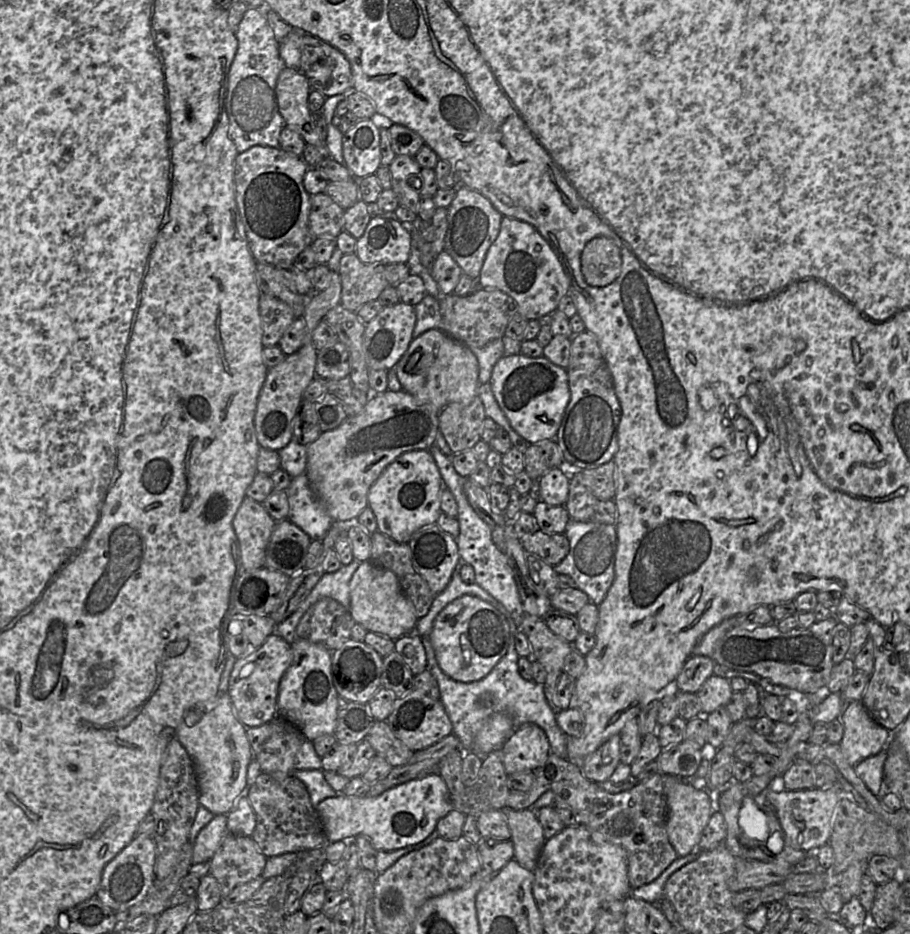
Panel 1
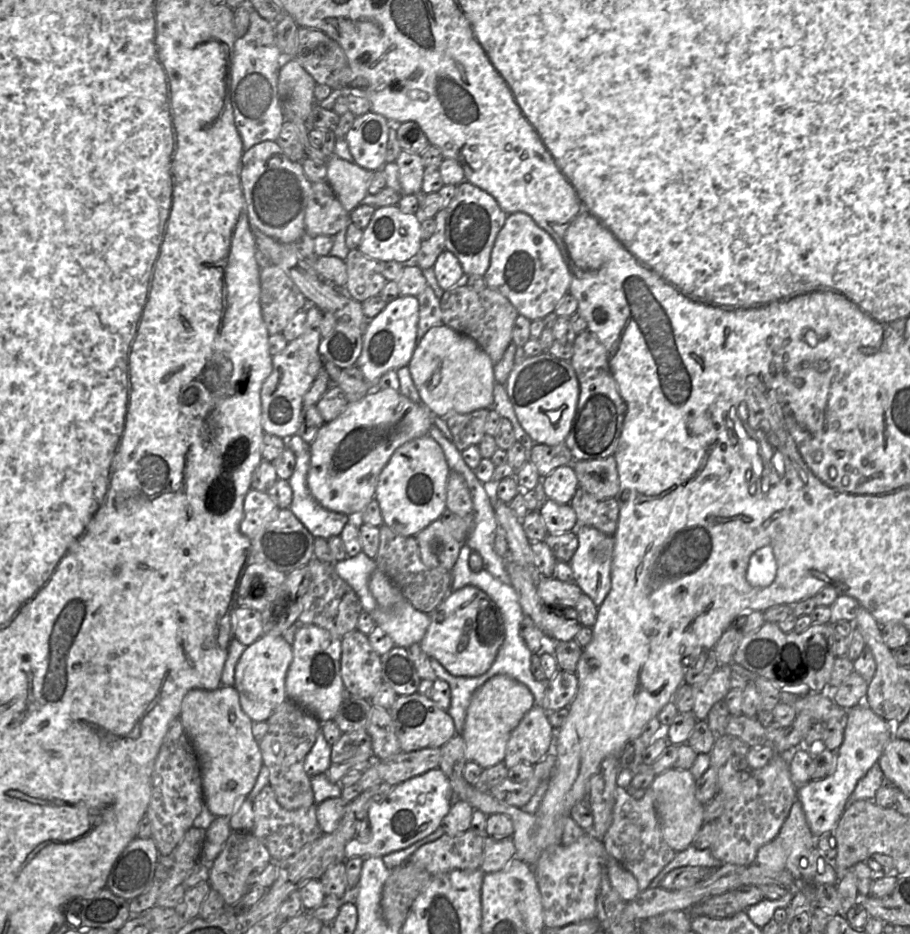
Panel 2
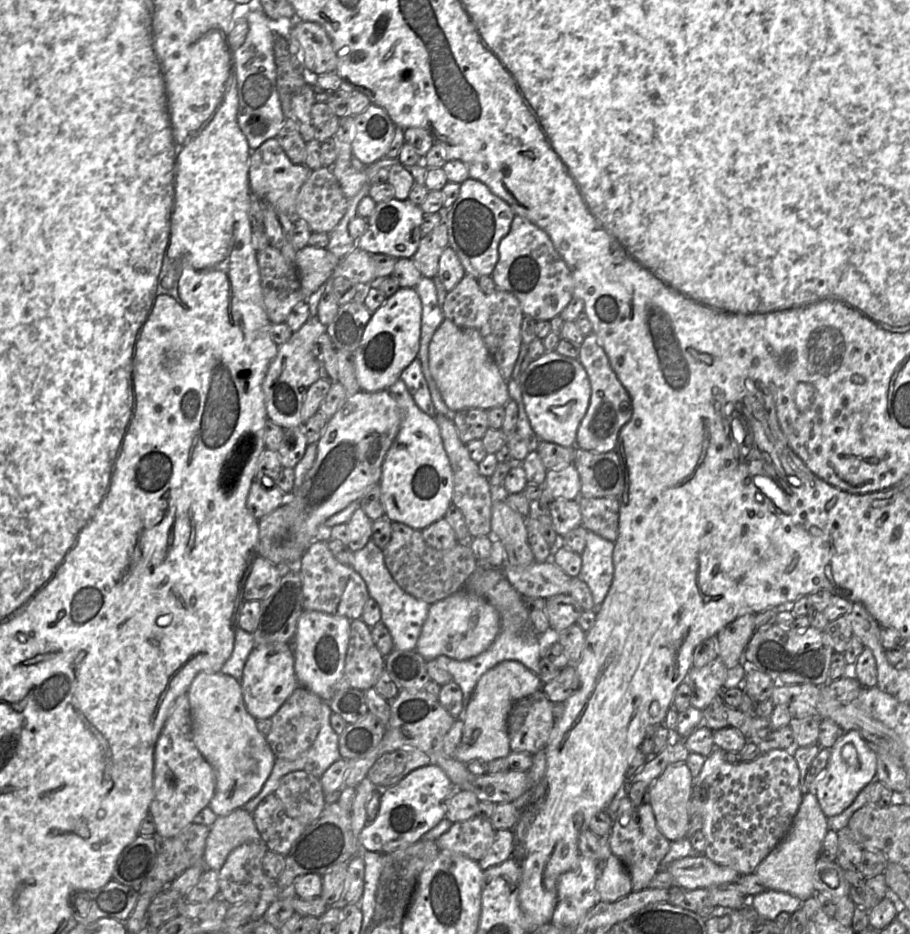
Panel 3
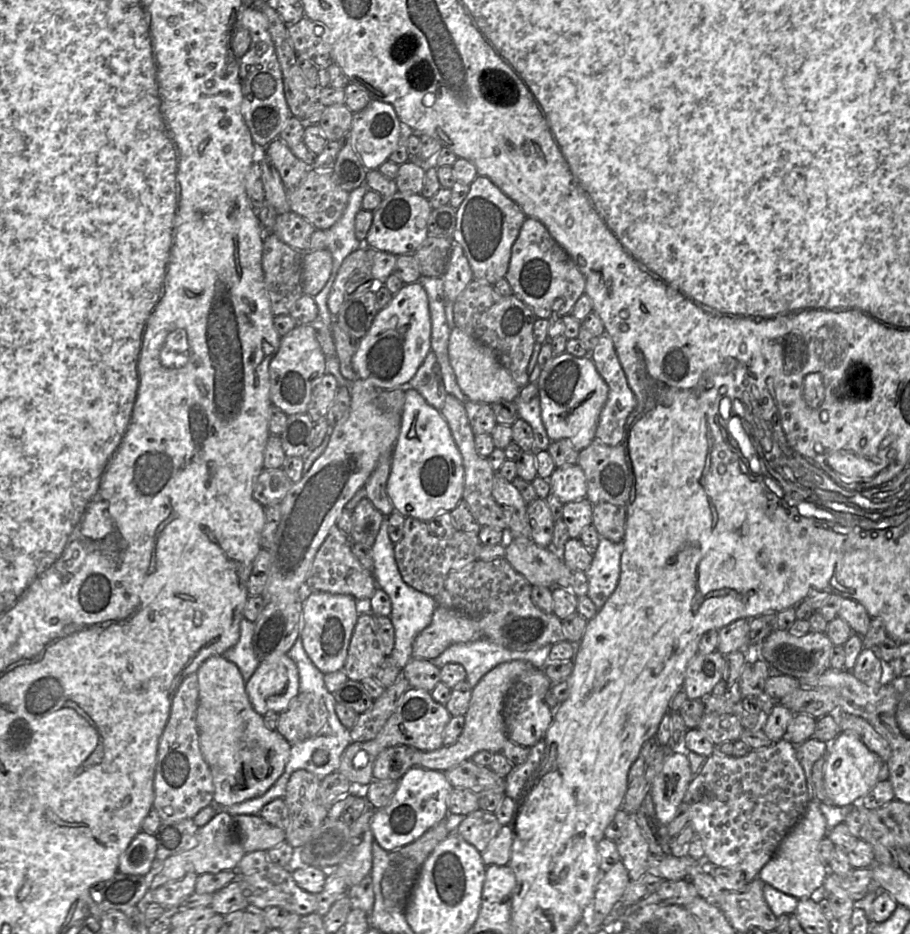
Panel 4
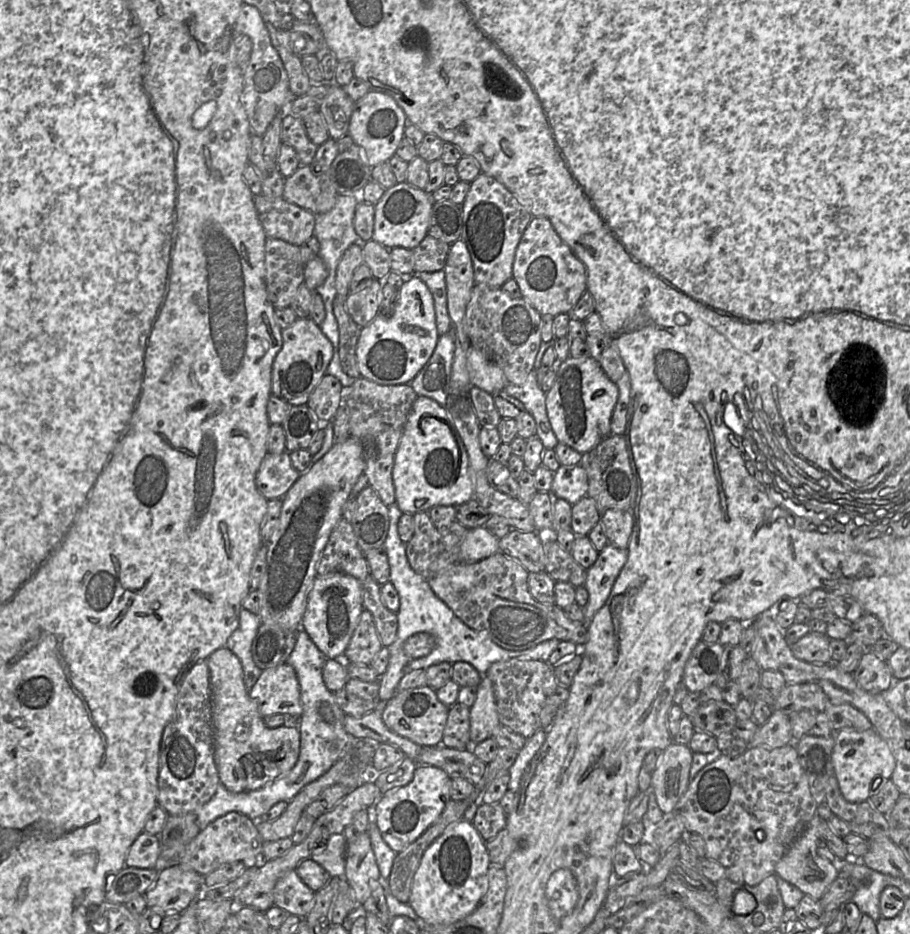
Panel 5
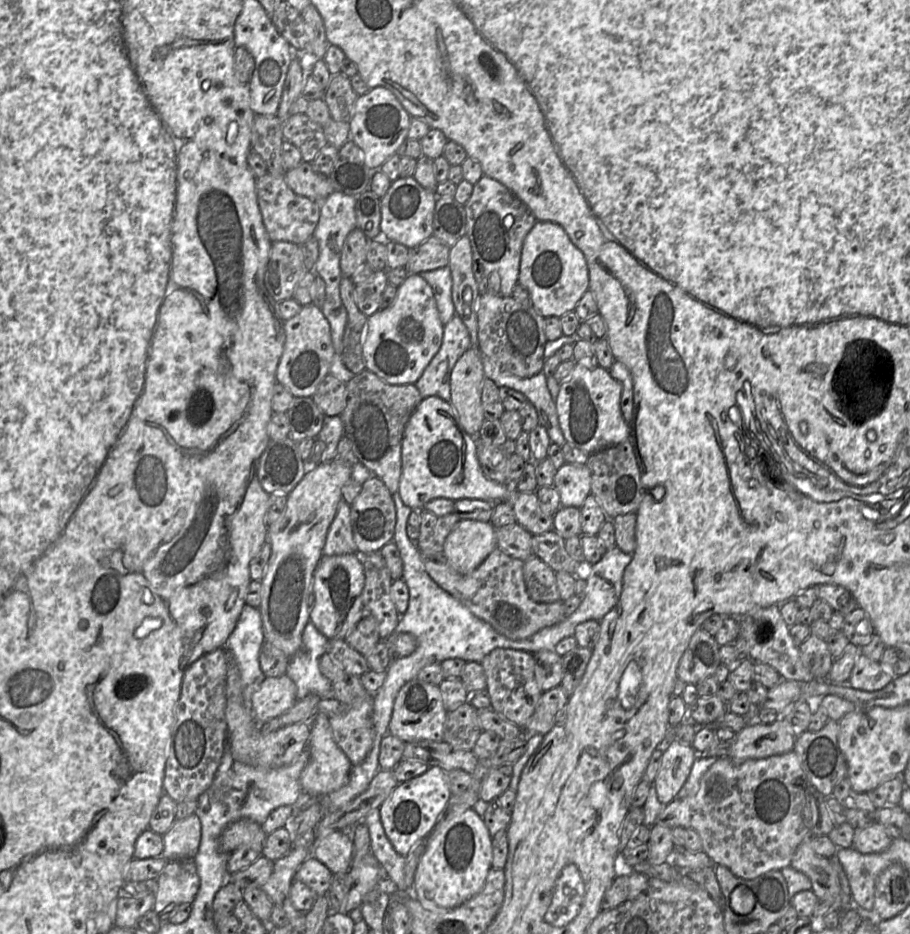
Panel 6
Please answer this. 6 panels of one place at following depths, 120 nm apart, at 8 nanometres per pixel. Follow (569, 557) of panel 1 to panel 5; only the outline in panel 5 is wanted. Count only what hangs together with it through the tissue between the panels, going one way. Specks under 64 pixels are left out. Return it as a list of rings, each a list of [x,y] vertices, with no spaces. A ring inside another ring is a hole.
[[[608,543],[598,554],[594,564],[587,569],[584,587],[589,599],[582,607],[585,620],[590,621],[596,612],[606,603],[614,582],[628,558],[627,549]]]

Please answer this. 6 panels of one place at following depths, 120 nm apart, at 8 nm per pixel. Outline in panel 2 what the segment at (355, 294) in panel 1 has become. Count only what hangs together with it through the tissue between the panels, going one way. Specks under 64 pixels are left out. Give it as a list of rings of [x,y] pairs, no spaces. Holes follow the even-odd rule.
[[[357,248],[344,259],[347,272],[346,291],[358,302],[379,295],[388,282],[382,274],[381,262],[368,258]]]

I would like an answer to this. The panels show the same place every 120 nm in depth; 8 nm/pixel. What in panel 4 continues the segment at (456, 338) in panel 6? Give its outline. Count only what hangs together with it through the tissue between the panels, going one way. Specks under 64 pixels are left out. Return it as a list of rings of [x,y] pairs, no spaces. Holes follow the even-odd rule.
[[[430,350],[407,385],[400,386],[416,390],[429,405],[440,411],[446,395],[441,368],[435,353]]]

